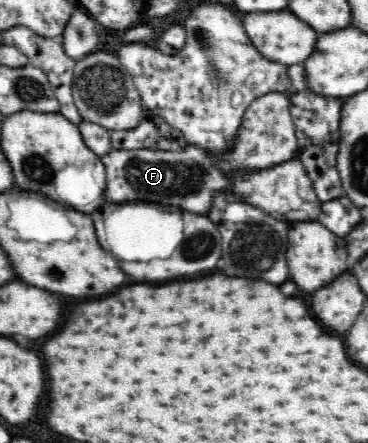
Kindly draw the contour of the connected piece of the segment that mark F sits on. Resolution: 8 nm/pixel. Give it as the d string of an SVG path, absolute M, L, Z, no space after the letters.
M271 92L253 100L245 110L232 149L219 155L194 145L188 145L181 151L114 149L101 157L107 174L105 198L110 203L146 200L146 203L172 205L208 217L215 200L214 194L218 190L232 190L232 185L226 177L228 172L266 170L283 164L300 153L295 121L289 108L289 98L280 92Z

